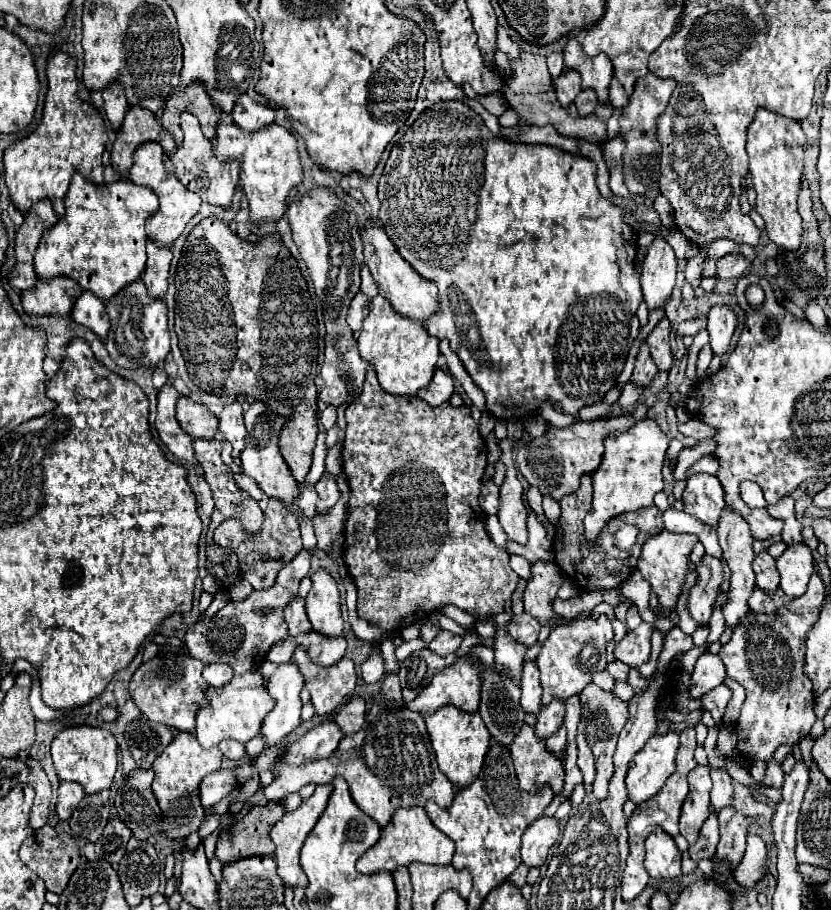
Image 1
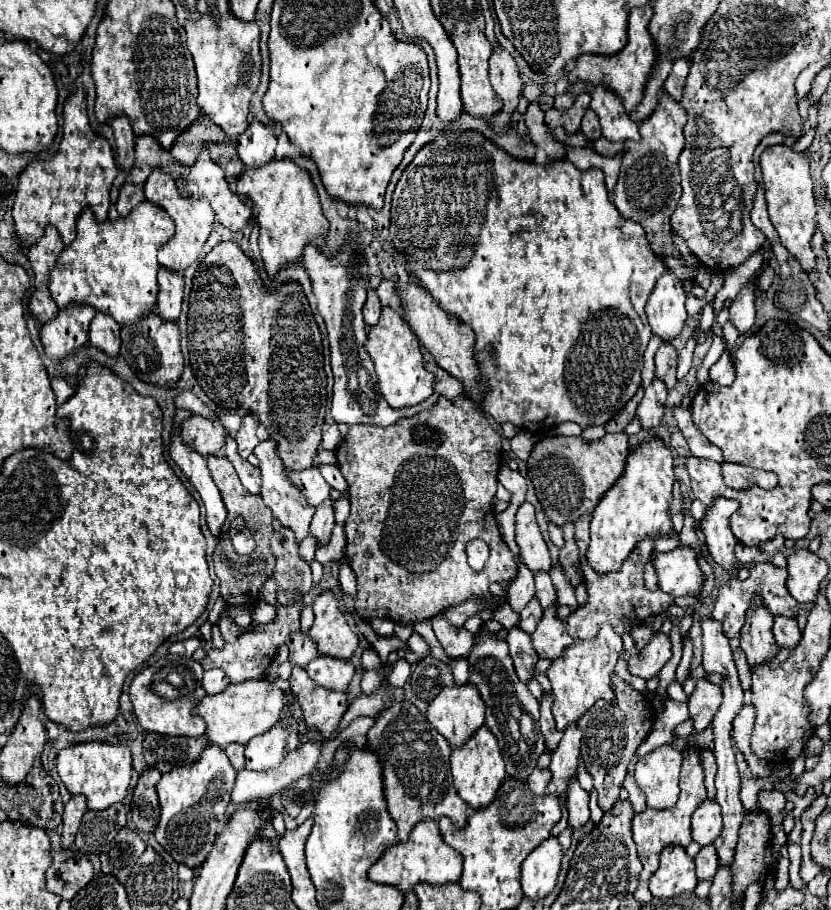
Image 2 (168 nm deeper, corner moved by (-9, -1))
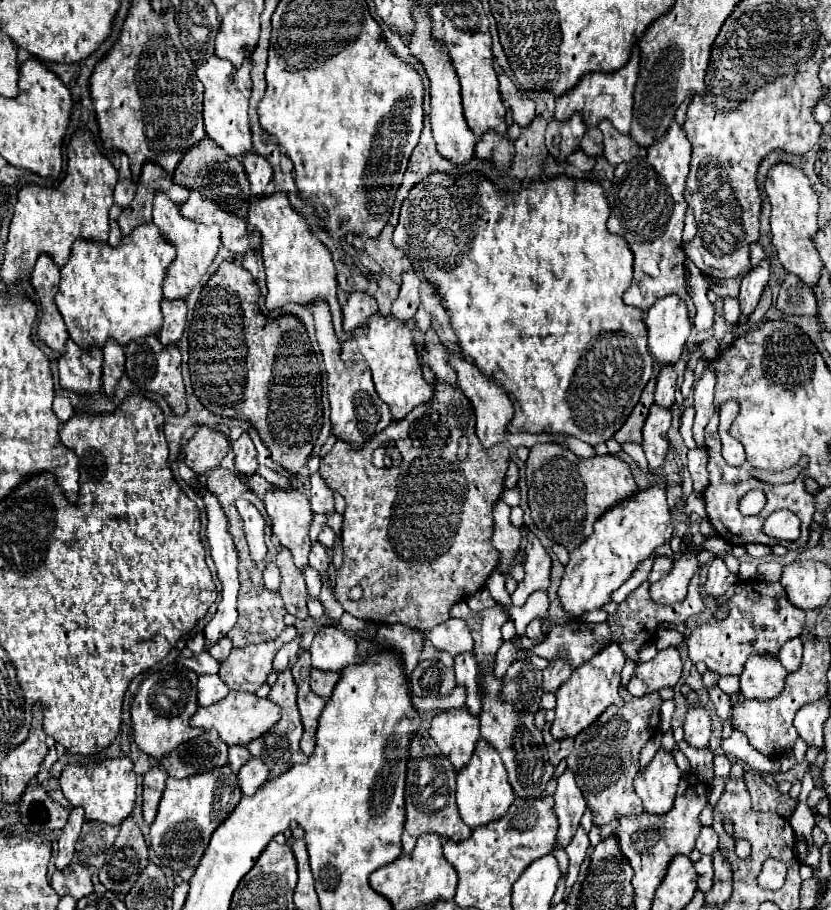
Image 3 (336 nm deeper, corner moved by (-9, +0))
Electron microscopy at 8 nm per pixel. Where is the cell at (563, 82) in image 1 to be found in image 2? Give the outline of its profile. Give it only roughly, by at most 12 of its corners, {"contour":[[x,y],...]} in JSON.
{"contour":[[580,93],[574,107],[550,109],[544,123],[568,135],[580,129],[590,95]]}

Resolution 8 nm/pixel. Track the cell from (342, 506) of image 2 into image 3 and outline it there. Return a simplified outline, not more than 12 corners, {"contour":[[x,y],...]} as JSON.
{"contour":[[296,488],[264,494],[272,532],[302,570],[314,510]]}

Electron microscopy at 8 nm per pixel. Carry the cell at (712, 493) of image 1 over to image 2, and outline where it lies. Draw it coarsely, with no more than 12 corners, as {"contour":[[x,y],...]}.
{"contour":[[720,497],[702,521],[708,551],[734,573],[730,515],[738,501]]}

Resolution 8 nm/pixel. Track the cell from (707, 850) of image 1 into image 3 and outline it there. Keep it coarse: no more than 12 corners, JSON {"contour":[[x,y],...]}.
{"contour":[[702,856],[694,862],[698,872],[698,888],[710,890],[714,876],[712,858]]}

